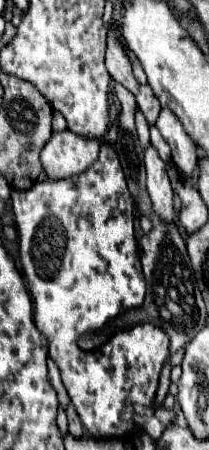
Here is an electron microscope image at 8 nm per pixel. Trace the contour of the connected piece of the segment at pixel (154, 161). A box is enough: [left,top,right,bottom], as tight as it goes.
[145,145,175,221]

